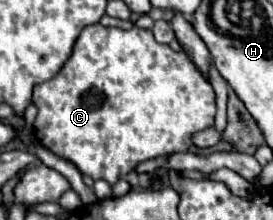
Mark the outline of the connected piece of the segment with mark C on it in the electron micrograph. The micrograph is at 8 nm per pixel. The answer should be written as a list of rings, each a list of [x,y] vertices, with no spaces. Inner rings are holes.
[[[101,24],[83,28],[59,74],[35,86],[33,104],[39,110],[33,122],[37,140],[59,158],[73,162],[81,174],[109,184],[133,172],[139,162],[189,150],[191,136],[213,126],[215,118],[215,92],[211,82],[197,70],[189,56],[183,50],[175,52],[167,44],[155,42],[151,30],[137,26],[131,30],[105,28]]]

